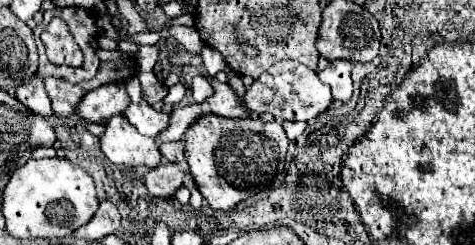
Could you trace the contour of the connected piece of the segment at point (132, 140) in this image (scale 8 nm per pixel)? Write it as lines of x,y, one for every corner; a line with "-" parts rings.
115,115
107,121
107,129
101,135
101,151
115,165
147,165
155,169
161,163
157,141
139,135
123,115

